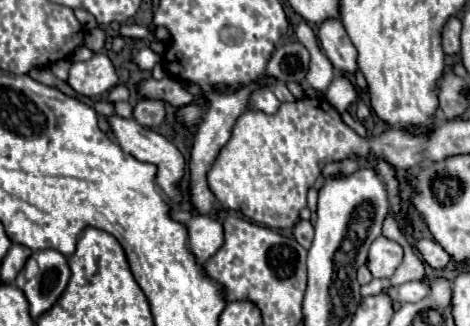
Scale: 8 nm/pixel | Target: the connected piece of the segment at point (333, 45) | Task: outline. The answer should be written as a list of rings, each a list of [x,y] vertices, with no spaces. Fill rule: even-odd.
[[[326,19],[318,25],[318,41],[334,65],[334,69],[342,73],[354,73],[356,65],[356,47],[348,41],[348,33],[344,33],[344,25],[340,19]]]

